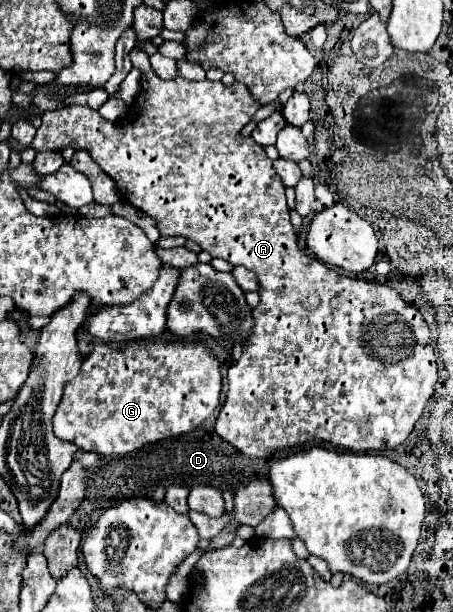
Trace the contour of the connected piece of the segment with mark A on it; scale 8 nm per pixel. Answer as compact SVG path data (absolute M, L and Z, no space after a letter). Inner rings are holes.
M135 48L131 50L131 62L135 68L142 72L140 83L140 93L135 104L134 110L129 112L129 118L123 118L119 122L107 122L97 110L88 106L67 105L54 111L47 111L42 116L42 124L37 130L37 136L31 142L31 148L35 152L47 152L47 150L65 150L65 148L75 148L75 150L87 150L91 158L99 164L99 168L109 174L123 200L135 206L137 210L145 212L151 216L159 228L161 236L185 236L189 240L195 240L205 252L209 252L213 258L223 258L231 262L233 266L245 266L247 270L253 270L259 278L261 284L261 304L253 310L255 318L255 328L253 336L249 338L245 352L229 368L227 376L227 396L225 404L217 416L215 422L215 432L227 440L231 446L235 446L239 452L243 452L249 458L271 458L273 452L287 450L293 446L307 446L311 442L329 442L333 446L341 446L351 452L367 452L367 450L391 450L407 440L411 434L415 422L423 416L423 410L429 402L429 398L435 394L435 384L437 384L437 356L433 352L433 340L429 326L425 324L421 312L407 304L393 288L385 284L375 284L367 280L353 280L347 276L337 274L335 268L319 262L313 256L307 256L299 244L297 244L297 234L293 232L293 226L289 222L289 210L285 202L285 188L281 184L281 178L273 170L273 162L267 158L265 148L259 146L251 136L241 136L241 130L247 122L253 120L253 114L261 108L259 102L251 96L251 92L241 84L233 82L231 86L225 86L223 82L211 82L211 80L185 80L185 78L175 78L175 80L160 79L151 68L149 56ZM379 322L379 330L365 330L367 326L373 326Z

